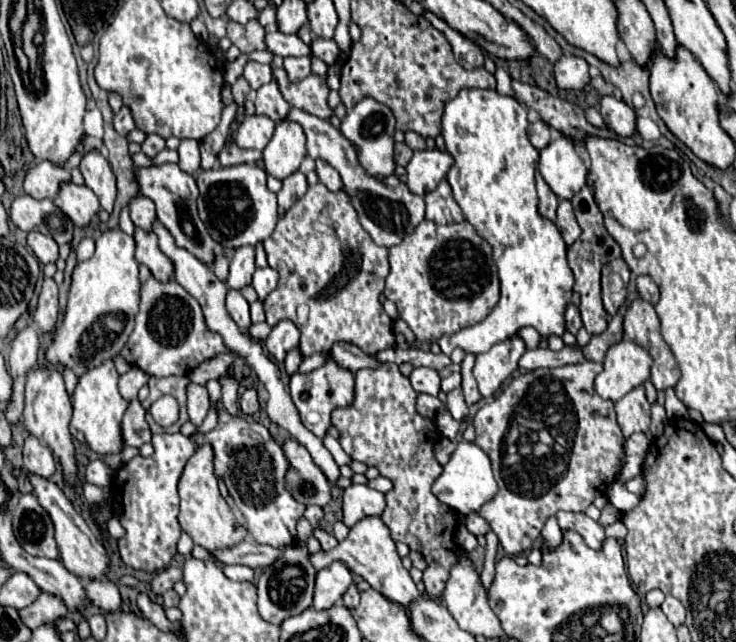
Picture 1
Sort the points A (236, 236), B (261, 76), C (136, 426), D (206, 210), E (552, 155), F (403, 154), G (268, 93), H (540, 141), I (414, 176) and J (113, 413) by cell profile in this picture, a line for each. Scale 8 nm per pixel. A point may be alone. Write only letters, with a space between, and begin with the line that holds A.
A D
B
C
E
F
G
H
I
J

